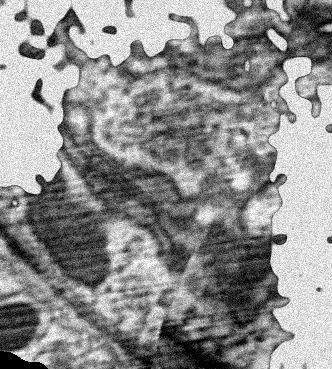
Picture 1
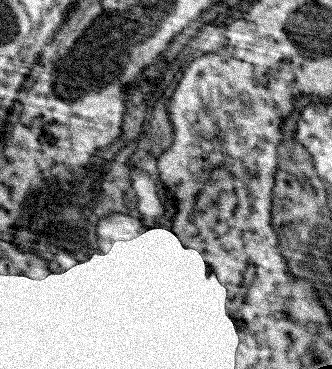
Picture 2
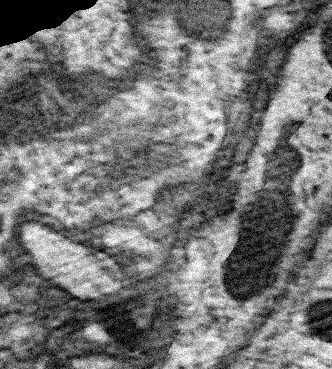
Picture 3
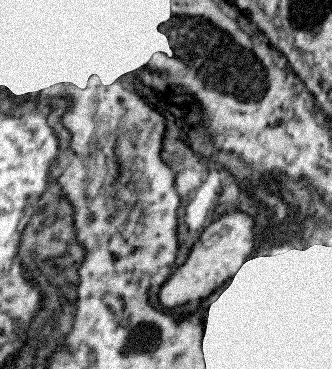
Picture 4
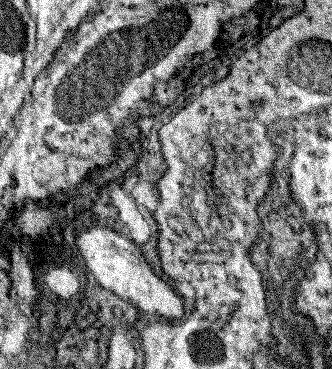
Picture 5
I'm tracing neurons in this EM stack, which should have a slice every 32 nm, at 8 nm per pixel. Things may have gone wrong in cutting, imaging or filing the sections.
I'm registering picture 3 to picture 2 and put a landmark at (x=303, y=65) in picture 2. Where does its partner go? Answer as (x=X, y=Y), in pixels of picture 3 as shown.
(x=174, y=35)

